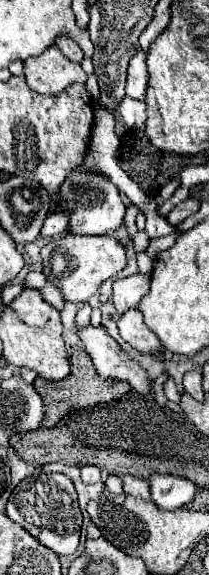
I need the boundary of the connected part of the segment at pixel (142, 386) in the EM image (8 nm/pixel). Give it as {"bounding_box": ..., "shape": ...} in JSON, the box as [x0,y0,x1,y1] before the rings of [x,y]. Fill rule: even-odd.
{"bounding_box":[78,327,150,395],"shape":[[[84,327],[78,331],[78,337],[92,357],[96,373],[100,377],[128,381],[136,393],[150,395],[148,373],[140,367],[140,363],[130,359],[126,351],[120,349],[120,345],[108,335],[104,327]]]}

